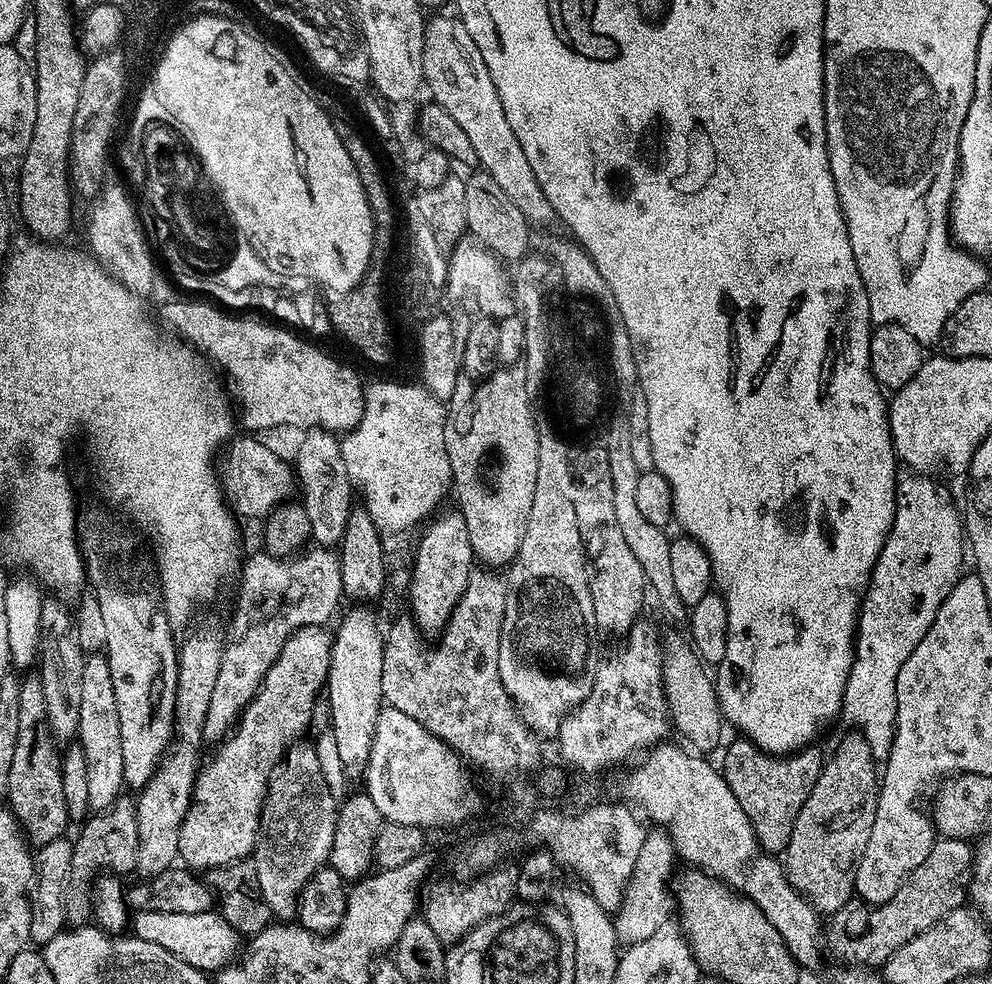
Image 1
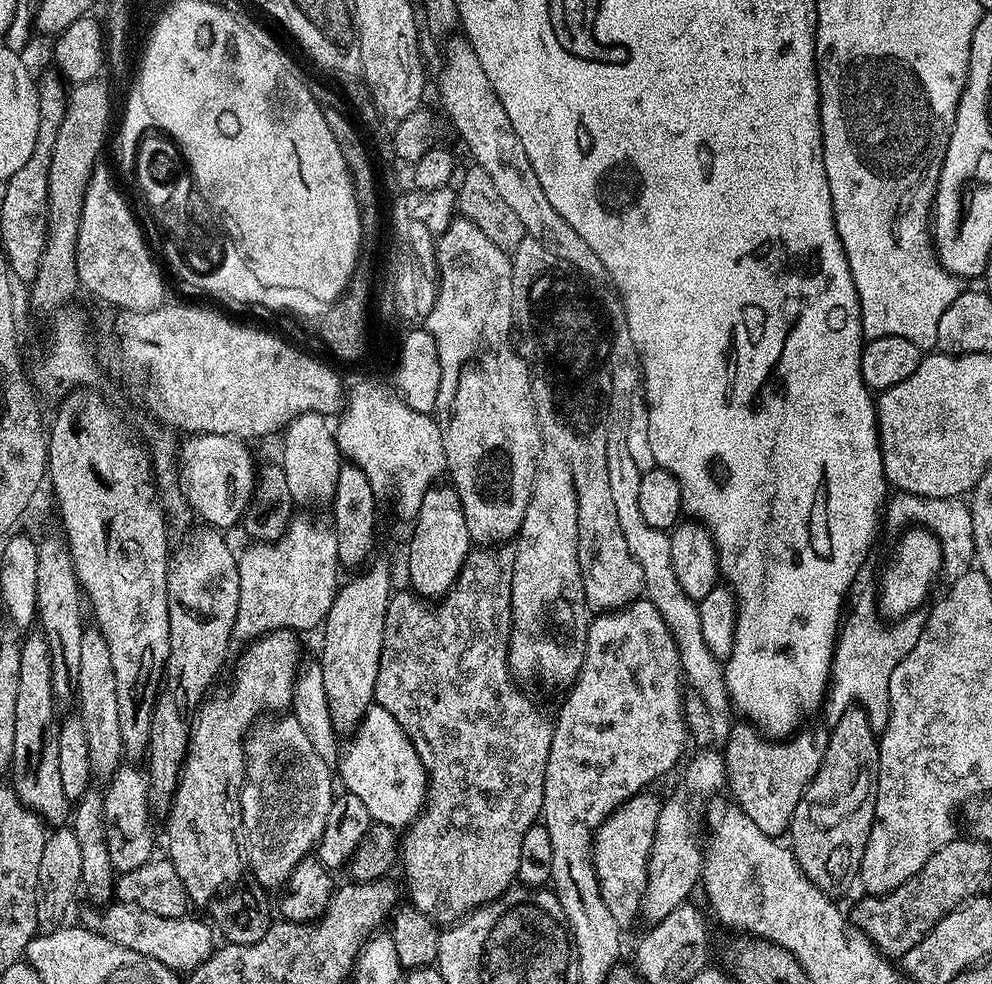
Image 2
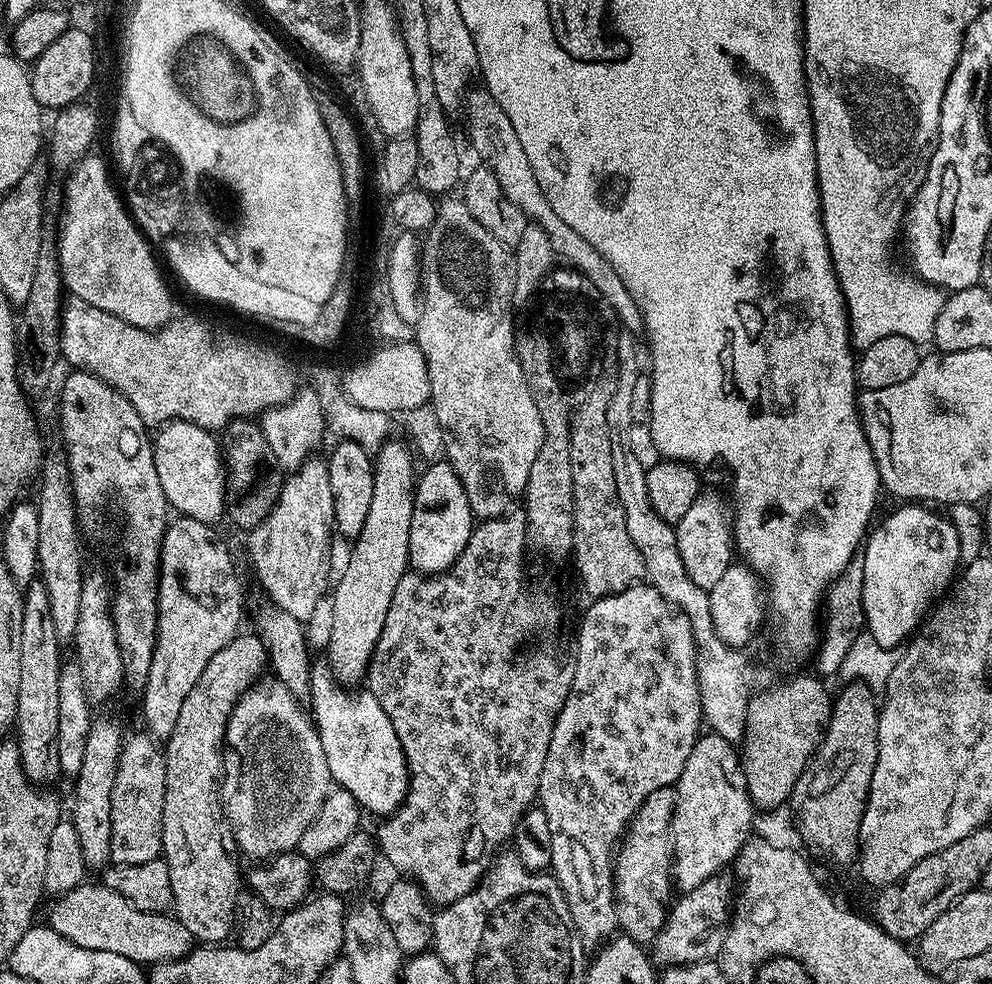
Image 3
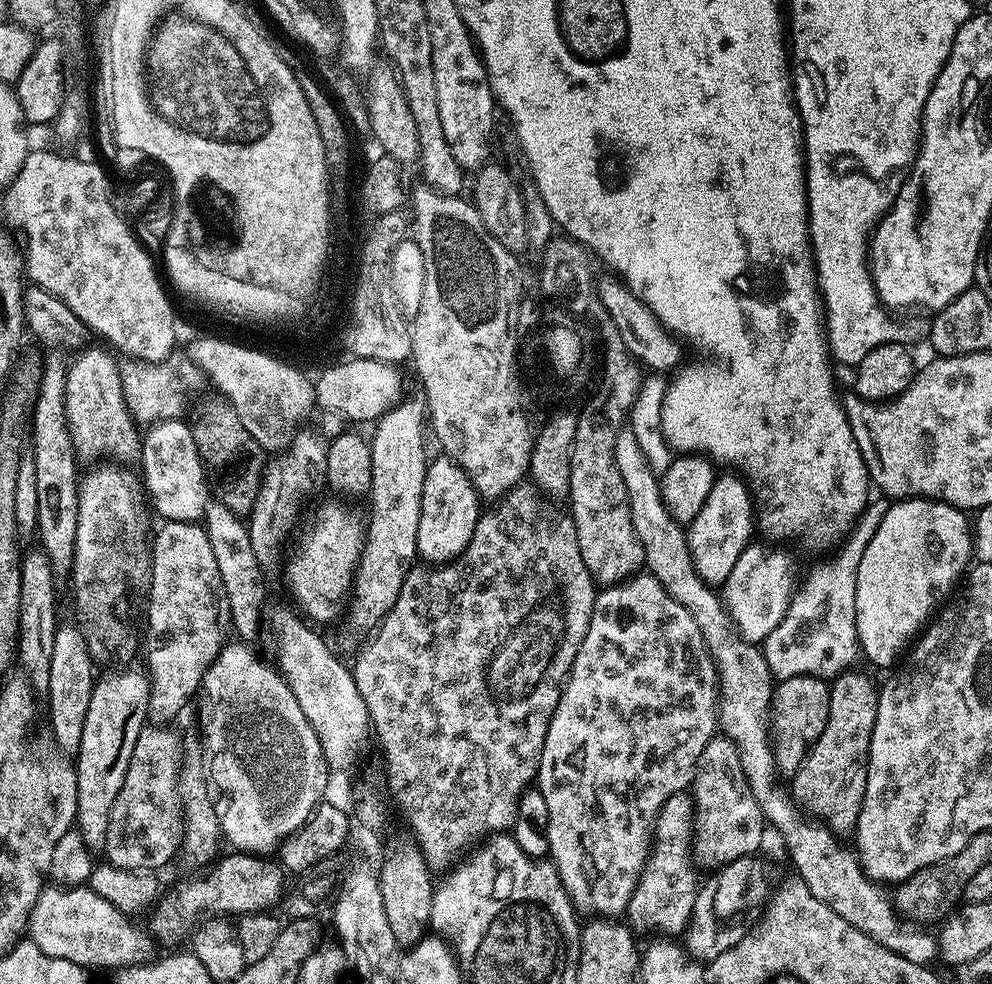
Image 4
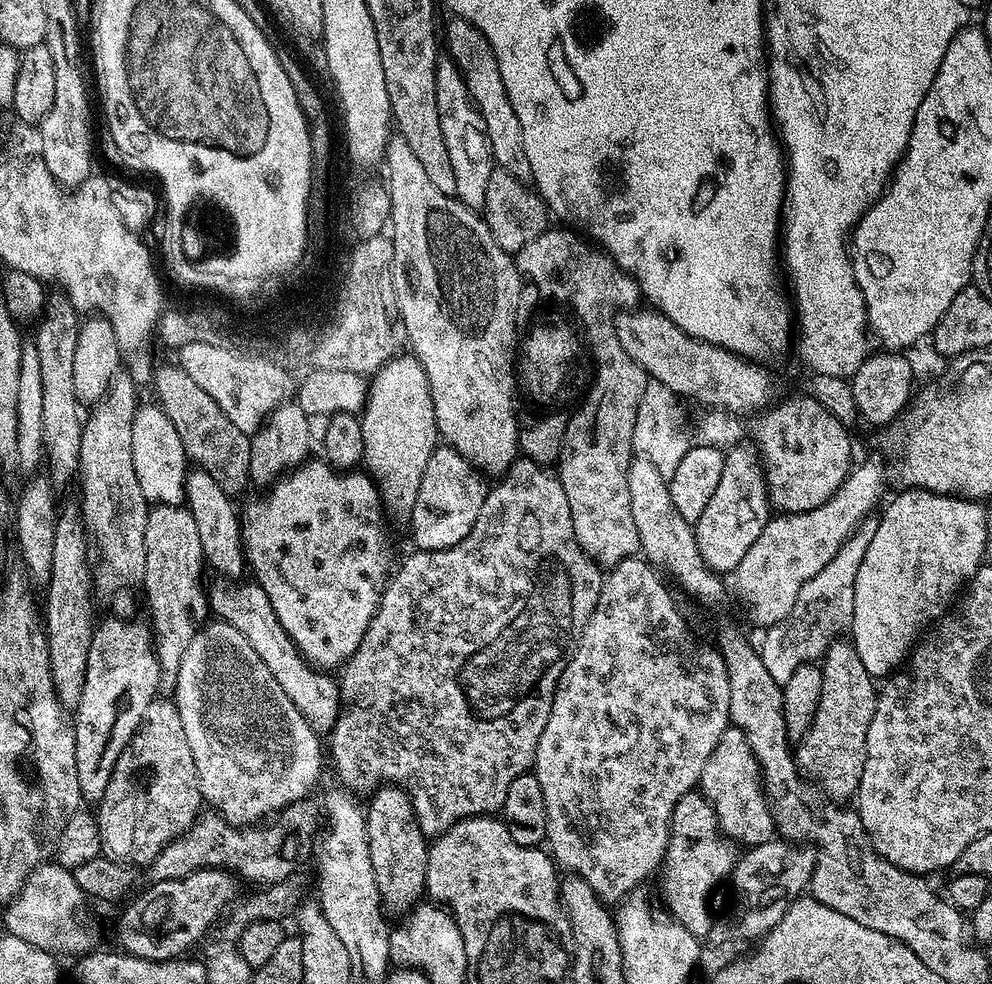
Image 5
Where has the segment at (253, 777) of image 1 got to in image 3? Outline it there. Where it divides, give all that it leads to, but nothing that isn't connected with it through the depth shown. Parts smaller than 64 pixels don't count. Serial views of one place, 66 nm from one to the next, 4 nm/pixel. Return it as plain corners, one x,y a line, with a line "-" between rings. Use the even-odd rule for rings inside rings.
237,634
225,648
218,650
218,654
214,654
214,658
210,658
210,666
206,666
202,678
198,678
194,690
190,690
190,694
186,694
186,702
182,702
182,714
178,714
178,722
174,726
172,735
167,737
166,740
166,755
164,758
164,761
166,762
166,798
164,799
164,813
162,814
162,858
168,867
168,881
172,887
172,898
174,901
174,915
176,919
182,922
182,926
186,926
186,930
190,930
193,939
204,946
223,945
225,941
227,941
224,939
226,939
227,936
229,939
229,937
233,935
234,909
238,903
238,897
241,895
240,884
242,888
242,870
240,872
239,868
236,866
235,858
232,857
233,849
230,847
230,840
226,835
225,817
223,815
216,816
216,808
218,812
216,779
220,776
220,748
222,752
222,749
226,744
224,739
224,728
228,725
228,716
232,713
232,705
240,699
242,693
248,691
248,689
252,687
254,681
261,675
259,672
262,671
263,668
266,668
266,665
269,663
268,650
264,646
263,639
256,634
253,634
253,636
244,635
245,634

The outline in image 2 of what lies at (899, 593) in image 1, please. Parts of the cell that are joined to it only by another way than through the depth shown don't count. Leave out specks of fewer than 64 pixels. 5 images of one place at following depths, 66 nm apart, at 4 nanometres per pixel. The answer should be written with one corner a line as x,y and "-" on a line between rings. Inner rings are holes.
897,491
895,495
887,501
887,519
889,516
894,523
904,524
900,526
929,528
940,543
940,549
944,555
942,572
945,577
948,575
947,579
949,581
957,580
959,576
969,572
976,559
971,507
963,499
955,496
950,498
930,498
929,496
919,496
918,494
902,491
-
875,595
858,597
850,612
851,608
836,638
832,678
822,712
828,715
827,723
834,725
838,718
842,718
845,708
858,706
866,710
870,726
879,734
884,731
890,718
890,674
894,674
894,666
898,666
898,662
914,650
924,629
926,616
923,611
917,610
884,625

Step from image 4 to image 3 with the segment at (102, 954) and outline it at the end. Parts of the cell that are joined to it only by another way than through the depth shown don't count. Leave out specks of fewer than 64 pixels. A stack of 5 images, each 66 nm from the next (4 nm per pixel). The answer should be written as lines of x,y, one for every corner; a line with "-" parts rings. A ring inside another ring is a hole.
100,882
80,884
74,890
64,893
53,904
56,905
53,906
47,923
59,936
74,942
74,946
122,954
122,958
130,958
141,966
160,966
165,962
181,960
194,947
190,930
186,930
186,926
182,926
175,915
138,910
126,902
122,894
114,894
114,890
105,888

